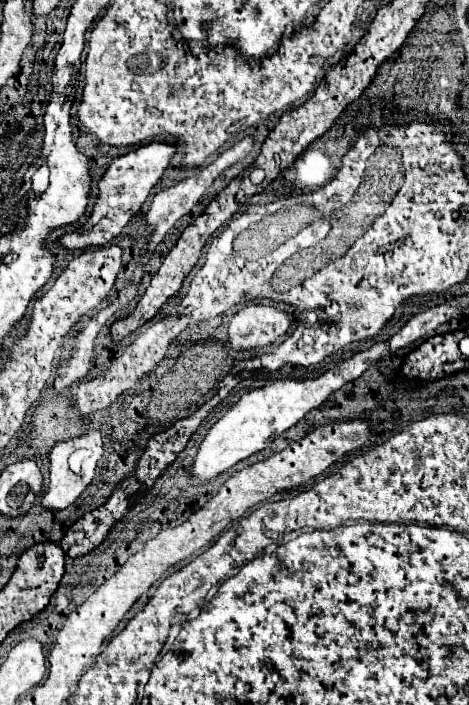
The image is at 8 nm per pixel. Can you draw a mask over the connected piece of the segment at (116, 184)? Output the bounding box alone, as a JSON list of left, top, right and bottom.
[61,141,175,249]

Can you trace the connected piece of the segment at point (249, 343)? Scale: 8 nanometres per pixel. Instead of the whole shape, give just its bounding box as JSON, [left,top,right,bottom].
[227,305,289,351]

